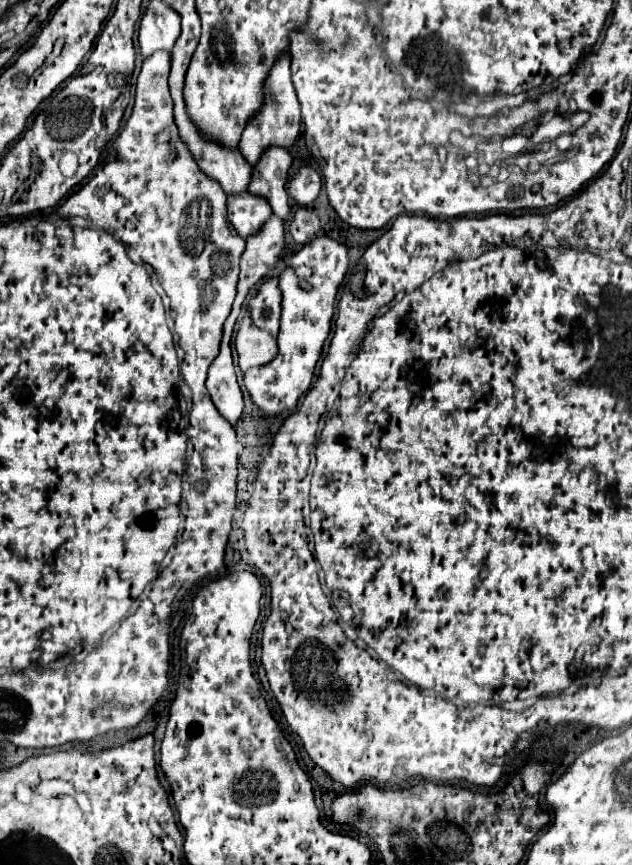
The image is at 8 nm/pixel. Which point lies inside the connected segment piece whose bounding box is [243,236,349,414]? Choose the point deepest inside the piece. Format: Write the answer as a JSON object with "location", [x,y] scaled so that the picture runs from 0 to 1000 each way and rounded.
{"location":[489,328]}

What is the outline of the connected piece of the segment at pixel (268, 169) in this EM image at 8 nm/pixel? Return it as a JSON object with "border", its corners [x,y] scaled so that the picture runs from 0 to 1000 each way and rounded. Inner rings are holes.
{"border":[[[445,169],[422,171],[410,187],[400,192],[394,222],[403,227],[416,227],[429,234],[432,247],[441,252],[457,250],[457,227],[451,220],[460,194],[460,176]]]}

